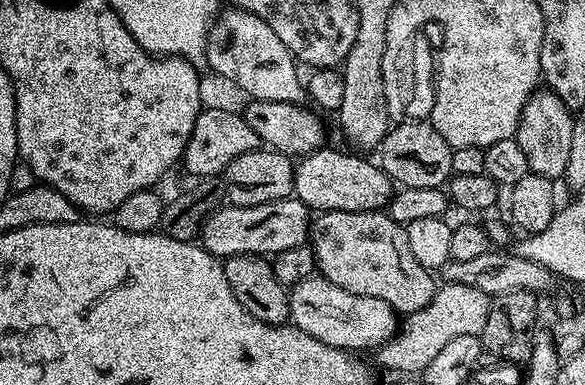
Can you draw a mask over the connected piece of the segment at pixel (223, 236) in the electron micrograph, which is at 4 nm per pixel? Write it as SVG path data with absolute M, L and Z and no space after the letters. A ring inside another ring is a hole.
M294 197L252 207L223 205L212 211L211 216L203 222L201 246L216 257L230 257L236 253L274 257L285 249L304 246L308 242L312 222L312 212L301 200Z

